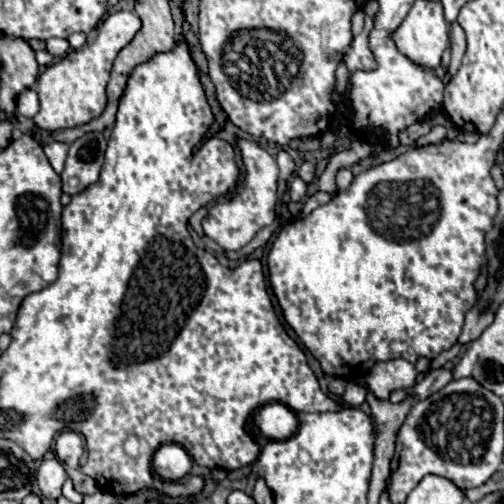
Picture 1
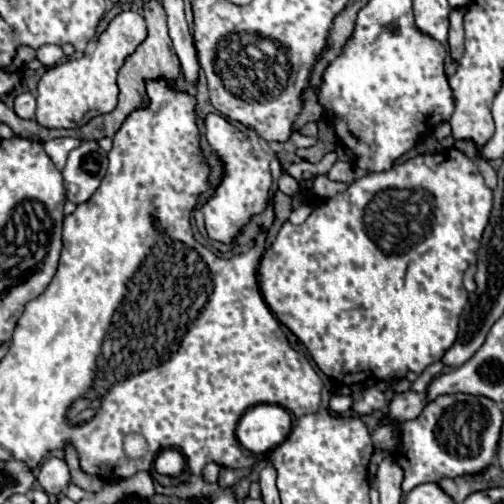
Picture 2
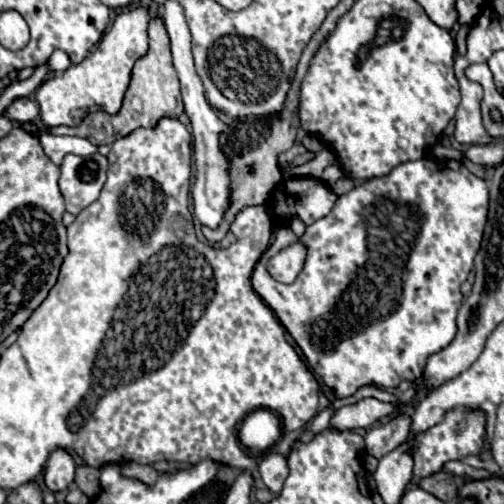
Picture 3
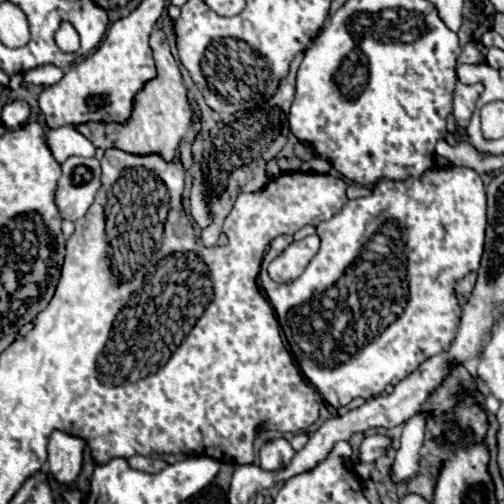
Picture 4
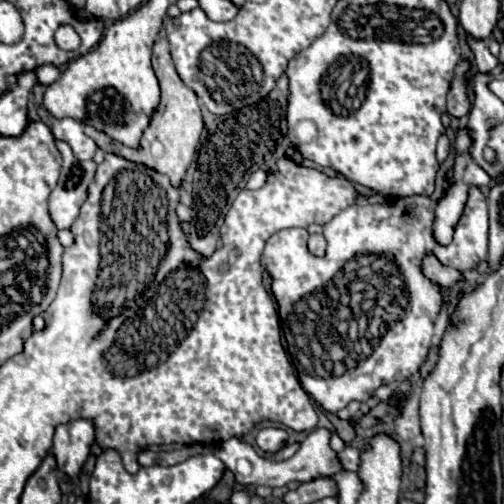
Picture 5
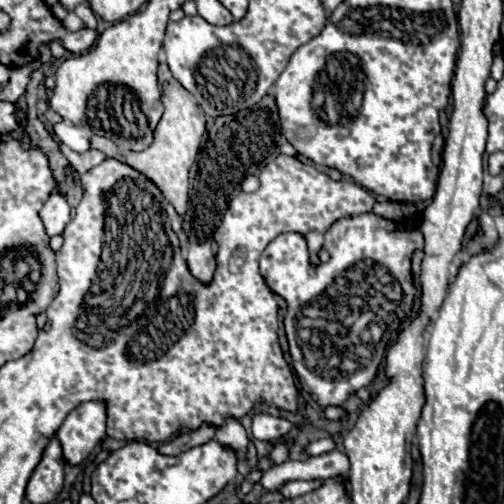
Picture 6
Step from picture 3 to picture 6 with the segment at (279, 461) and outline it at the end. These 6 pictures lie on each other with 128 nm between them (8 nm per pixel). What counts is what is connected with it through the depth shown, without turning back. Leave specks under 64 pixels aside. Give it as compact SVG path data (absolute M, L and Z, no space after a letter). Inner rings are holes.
M256 414L252 418L252 434L262 442L278 442L290 432L292 424L284 418L276 418L270 414Z

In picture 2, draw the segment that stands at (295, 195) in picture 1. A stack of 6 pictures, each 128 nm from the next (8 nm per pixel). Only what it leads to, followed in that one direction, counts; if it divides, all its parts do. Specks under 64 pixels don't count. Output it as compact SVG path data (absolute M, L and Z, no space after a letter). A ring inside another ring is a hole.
M284 172L282 178L280 178L280 182L278 182L278 190L284 192L284 194L288 194L288 196L294 196L294 192L298 190L298 182L292 180L292 178Z

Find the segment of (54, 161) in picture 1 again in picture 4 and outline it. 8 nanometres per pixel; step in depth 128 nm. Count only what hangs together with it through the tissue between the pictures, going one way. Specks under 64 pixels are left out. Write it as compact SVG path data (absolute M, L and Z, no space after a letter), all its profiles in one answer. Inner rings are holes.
M62 126L56 130L46 130L46 144L52 152L52 156L58 162L64 162L68 156L94 156L96 148L90 140L80 136L72 126Z

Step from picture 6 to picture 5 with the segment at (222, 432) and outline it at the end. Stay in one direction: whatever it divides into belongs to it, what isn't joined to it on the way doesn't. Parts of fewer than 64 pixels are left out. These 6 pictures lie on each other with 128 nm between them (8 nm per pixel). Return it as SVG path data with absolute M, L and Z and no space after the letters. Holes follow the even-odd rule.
M316 428L300 444L300 450L292 458L282 460L282 462L276 462L272 458L260 458L256 454L256 450L248 442L238 440L238 438L230 438L226 442L222 442L214 452L226 464L226 468L234 474L238 484L242 484L242 486L280 488L280 486L286 486L290 482L308 482L308 480L312 480L316 476L342 472L342 464L338 464L338 454L330 448L330 436L332 436L332 430Z

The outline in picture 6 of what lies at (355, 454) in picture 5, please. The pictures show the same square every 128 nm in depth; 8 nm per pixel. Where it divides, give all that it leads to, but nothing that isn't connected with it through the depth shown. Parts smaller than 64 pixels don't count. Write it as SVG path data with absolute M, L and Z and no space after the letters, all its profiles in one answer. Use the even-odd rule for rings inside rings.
M332 450L320 456L310 456L304 462L298 460L286 460L260 478L260 486L264 490L278 490L282 484L290 480L312 480L312 478L336 478L336 476L348 476L350 460L344 452Z

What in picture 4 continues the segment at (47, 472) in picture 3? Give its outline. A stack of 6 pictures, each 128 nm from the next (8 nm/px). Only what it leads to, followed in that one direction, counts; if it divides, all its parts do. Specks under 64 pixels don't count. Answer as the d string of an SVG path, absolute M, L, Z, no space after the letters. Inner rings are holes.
M54 432L50 442L52 442L52 452L50 452L50 444L48 444L50 474L60 484L72 484L80 474L84 440L80 440L76 436L68 436L64 432Z

